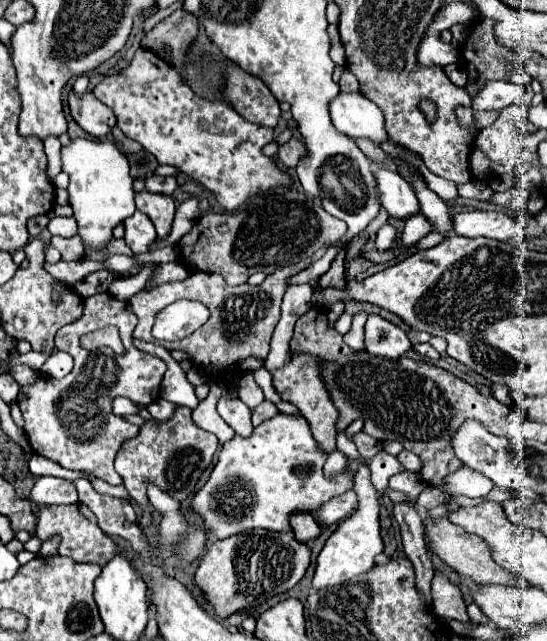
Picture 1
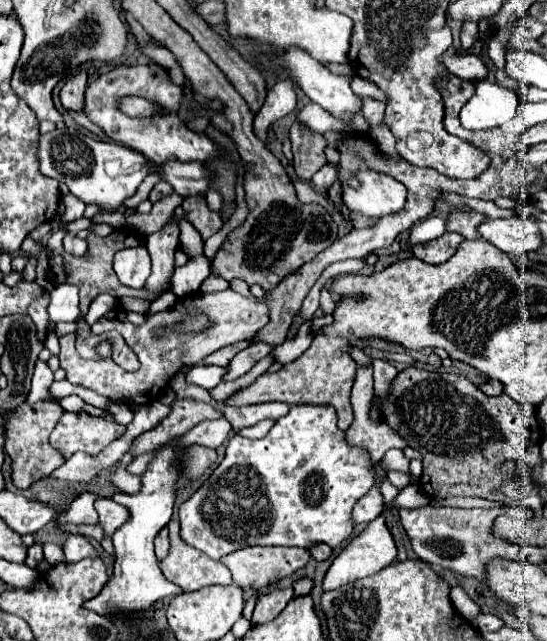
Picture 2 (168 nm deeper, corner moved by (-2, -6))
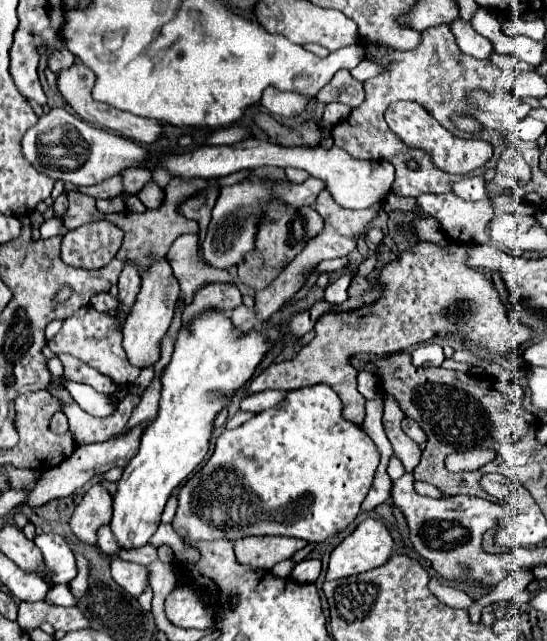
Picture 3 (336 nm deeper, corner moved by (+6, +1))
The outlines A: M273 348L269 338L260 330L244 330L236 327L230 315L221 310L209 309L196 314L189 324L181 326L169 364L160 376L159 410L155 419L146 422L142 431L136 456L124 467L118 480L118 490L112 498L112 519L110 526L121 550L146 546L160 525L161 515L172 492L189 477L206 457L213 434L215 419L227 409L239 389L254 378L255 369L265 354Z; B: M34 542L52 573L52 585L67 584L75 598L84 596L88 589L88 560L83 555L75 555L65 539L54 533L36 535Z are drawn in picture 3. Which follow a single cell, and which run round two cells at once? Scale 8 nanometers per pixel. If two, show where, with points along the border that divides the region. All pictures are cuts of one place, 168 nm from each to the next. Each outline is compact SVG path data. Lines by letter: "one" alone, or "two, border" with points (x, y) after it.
A: one
B: two, border (76, 555), (77, 572), (68, 585)

